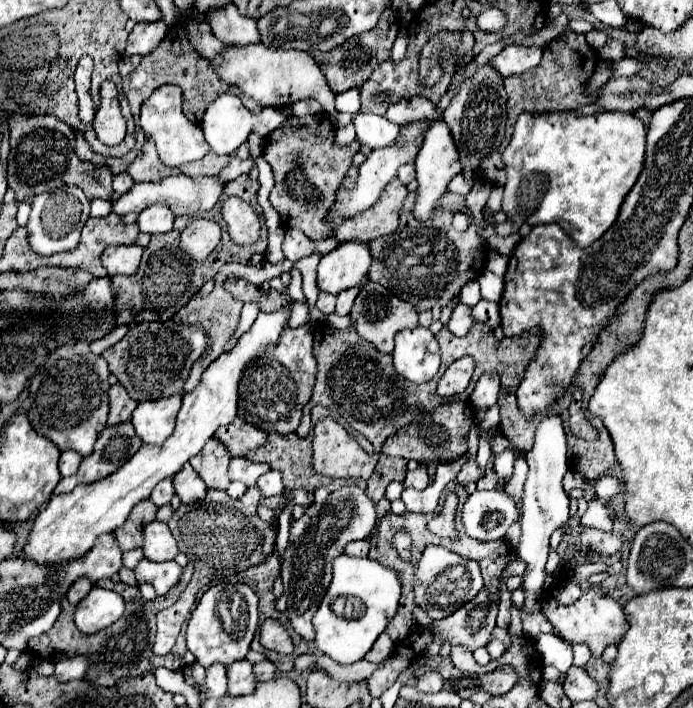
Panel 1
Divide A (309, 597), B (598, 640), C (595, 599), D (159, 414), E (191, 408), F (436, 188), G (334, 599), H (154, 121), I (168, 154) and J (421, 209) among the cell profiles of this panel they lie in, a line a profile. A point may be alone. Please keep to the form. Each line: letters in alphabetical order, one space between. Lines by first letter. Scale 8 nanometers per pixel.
A
B C
D
E
F J
G
H I

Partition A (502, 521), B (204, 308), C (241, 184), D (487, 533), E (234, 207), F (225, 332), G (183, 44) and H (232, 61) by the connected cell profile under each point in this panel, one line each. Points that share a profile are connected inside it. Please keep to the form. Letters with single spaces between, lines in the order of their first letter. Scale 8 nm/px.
A D
B F
C
E
G
H

